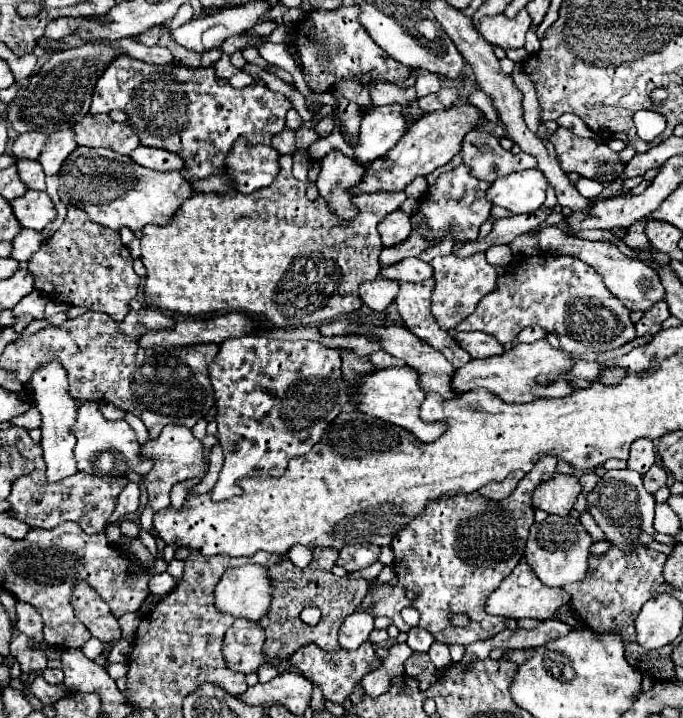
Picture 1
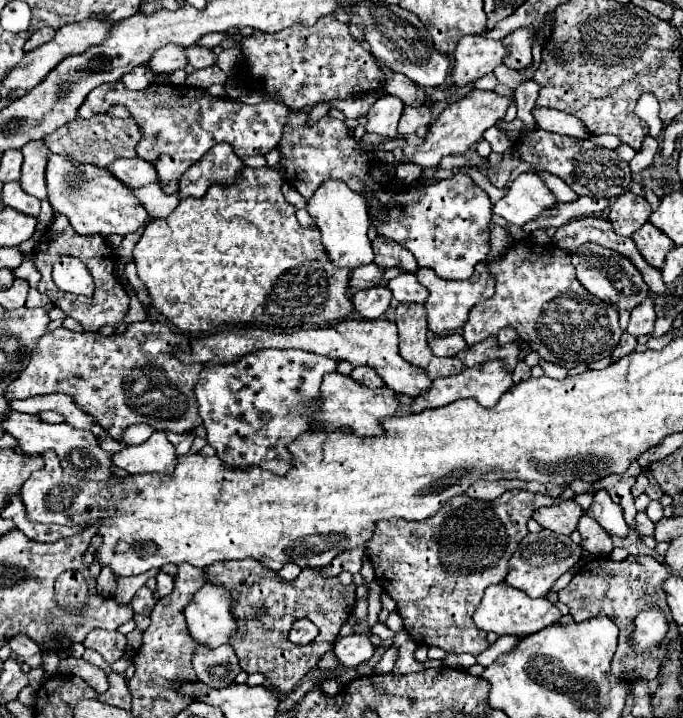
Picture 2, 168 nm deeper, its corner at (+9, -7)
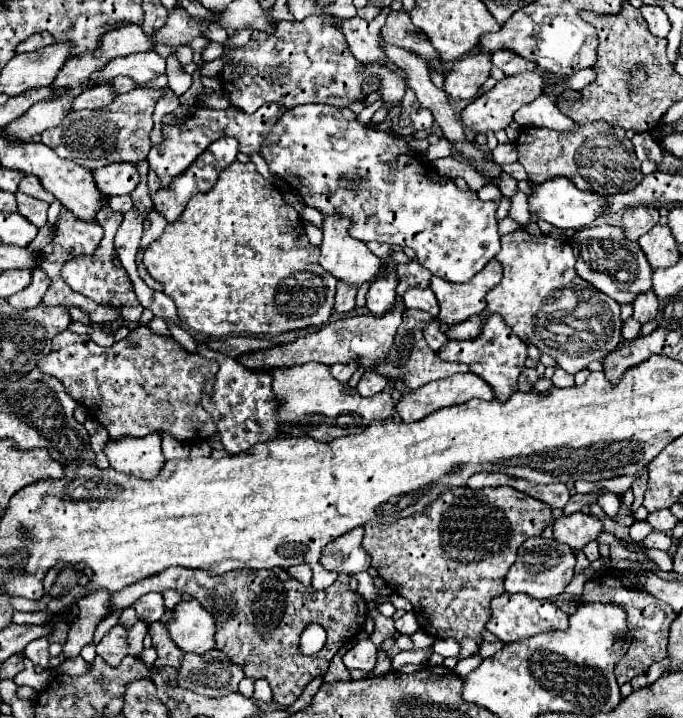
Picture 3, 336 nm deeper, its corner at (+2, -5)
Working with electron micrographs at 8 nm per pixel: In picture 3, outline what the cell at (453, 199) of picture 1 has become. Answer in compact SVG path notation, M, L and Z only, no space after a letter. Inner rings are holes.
M302 104L296 108L286 110L284 118L280 118L278 126L276 126L276 134L286 134L284 142L278 144L278 138L272 138L272 146L264 146L264 160L270 168L272 174L282 176L292 188L298 190L298 194L302 196L304 204L318 208L322 214L344 214L348 218L354 220L354 226L350 230L350 234L362 242L388 242L388 244L398 244L398 246L410 246L416 252L416 258L420 260L422 266L426 266L434 276L440 276L448 282L468 282L472 280L474 274L478 274L498 252L500 252L500 234L498 234L498 220L496 220L496 202L484 202L478 198L478 194L470 188L462 190L454 184L454 180L450 178L442 178L434 172L430 172L422 162L418 162L418 156L414 152L410 152L406 140L402 140L400 136L392 136L388 132L380 132L380 130L370 130L364 124L360 124L356 120L356 114L350 108L334 108L334 106L326 106L326 104Z

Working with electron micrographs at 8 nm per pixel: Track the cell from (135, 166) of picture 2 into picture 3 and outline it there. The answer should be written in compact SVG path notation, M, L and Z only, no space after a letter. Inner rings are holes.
M118 162L112 166L104 166L94 172L94 178L96 186L100 186L100 190L104 190L104 194L108 196L130 194L142 180L138 166L132 162Z

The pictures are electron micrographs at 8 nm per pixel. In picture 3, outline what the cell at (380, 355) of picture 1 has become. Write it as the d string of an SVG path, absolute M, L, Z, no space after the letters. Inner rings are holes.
M364 372L362 380L358 382L356 390L362 394L362 396L374 396L378 392L382 392L384 388L388 386L388 380L376 372Z

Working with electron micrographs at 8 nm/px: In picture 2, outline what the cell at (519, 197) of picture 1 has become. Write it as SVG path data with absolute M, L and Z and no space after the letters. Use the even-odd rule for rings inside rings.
M527 172L517 176L507 188L505 198L493 204L493 214L505 218L509 224L523 226L535 220L543 210L555 208L557 198L541 180L539 174Z

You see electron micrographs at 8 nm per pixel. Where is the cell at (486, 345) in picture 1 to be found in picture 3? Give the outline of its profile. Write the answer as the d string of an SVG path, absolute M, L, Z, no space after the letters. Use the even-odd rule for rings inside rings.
M438 320L432 322L432 324L428 324L428 326L424 328L424 338L426 338L428 346L430 346L434 352L438 352L438 350L442 348L442 344L446 344L446 336L442 334Z

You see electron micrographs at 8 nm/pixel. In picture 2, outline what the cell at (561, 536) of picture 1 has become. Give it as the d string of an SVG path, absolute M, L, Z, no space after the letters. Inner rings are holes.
M551 530L527 534L521 540L519 550L509 560L509 572L505 576L505 584L523 590L531 598L543 598L549 592L549 588L555 584L555 580L561 574L565 574L569 568L573 568L579 562L579 558L581 558L581 548L569 536L555 534Z

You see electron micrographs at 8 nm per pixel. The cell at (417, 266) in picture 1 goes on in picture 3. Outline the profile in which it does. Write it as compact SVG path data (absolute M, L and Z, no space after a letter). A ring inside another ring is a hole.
M412 286L406 290L406 294L402 296L404 306L406 308L418 308L418 310L426 310L432 316L438 316L438 300L434 296L434 292L430 288L418 288Z

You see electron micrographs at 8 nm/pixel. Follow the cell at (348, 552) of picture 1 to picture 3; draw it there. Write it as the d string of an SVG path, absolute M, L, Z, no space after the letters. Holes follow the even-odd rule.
M354 528L348 534L340 536L332 548L332 542L324 548L324 560L322 566L326 570L334 570L334 572L344 572L344 574L358 574L368 570L370 566L370 558L362 548L362 528Z

